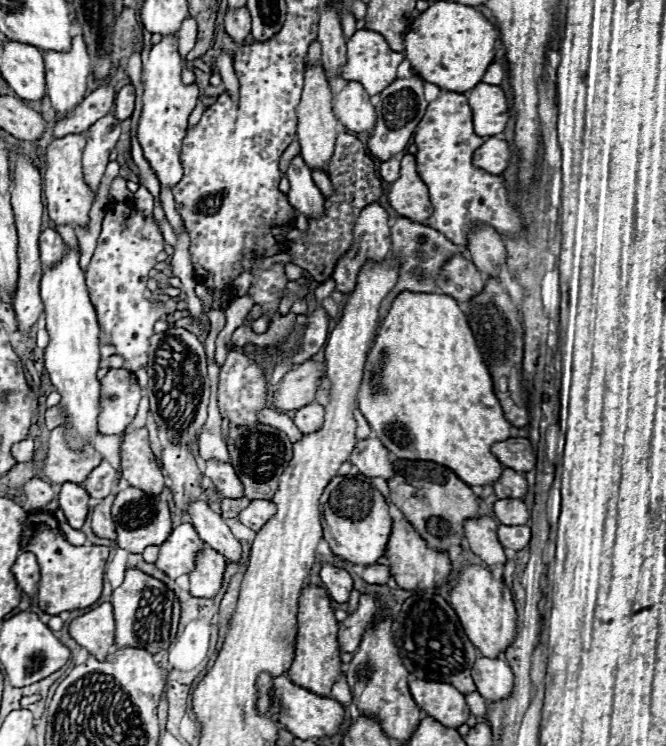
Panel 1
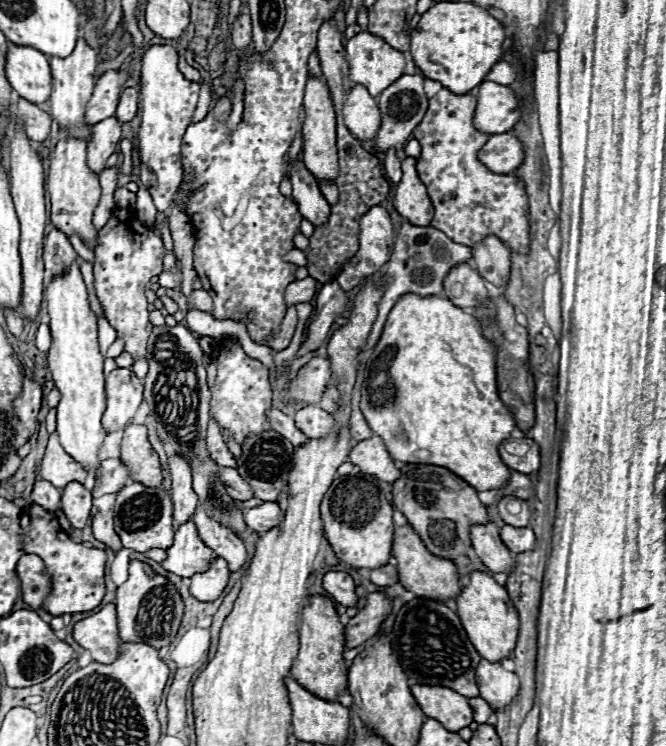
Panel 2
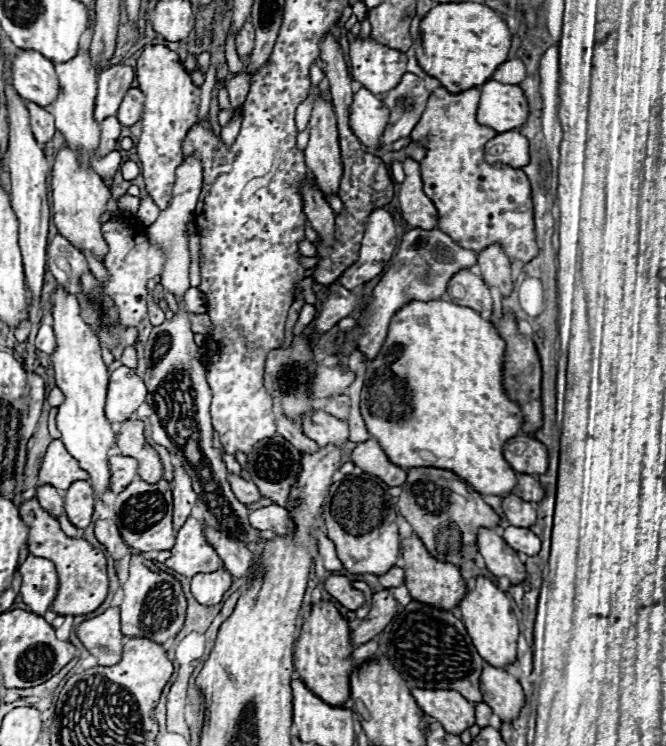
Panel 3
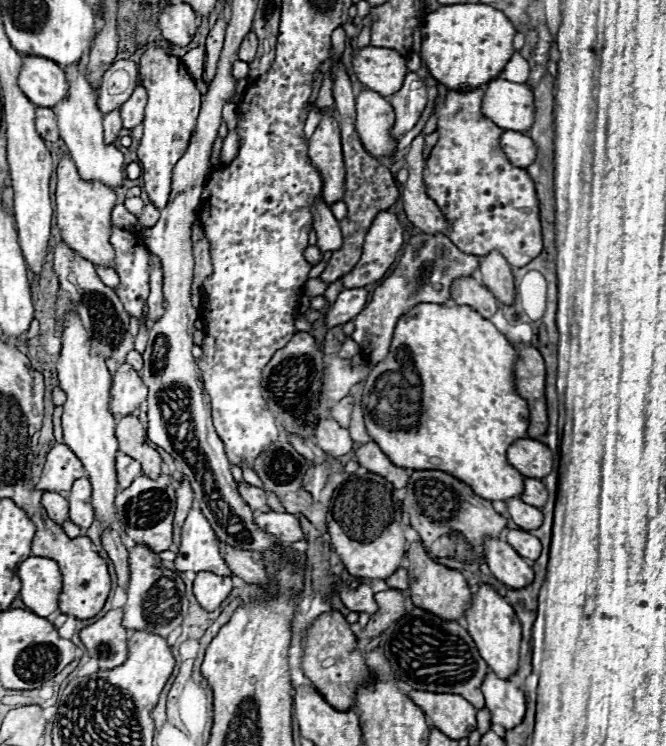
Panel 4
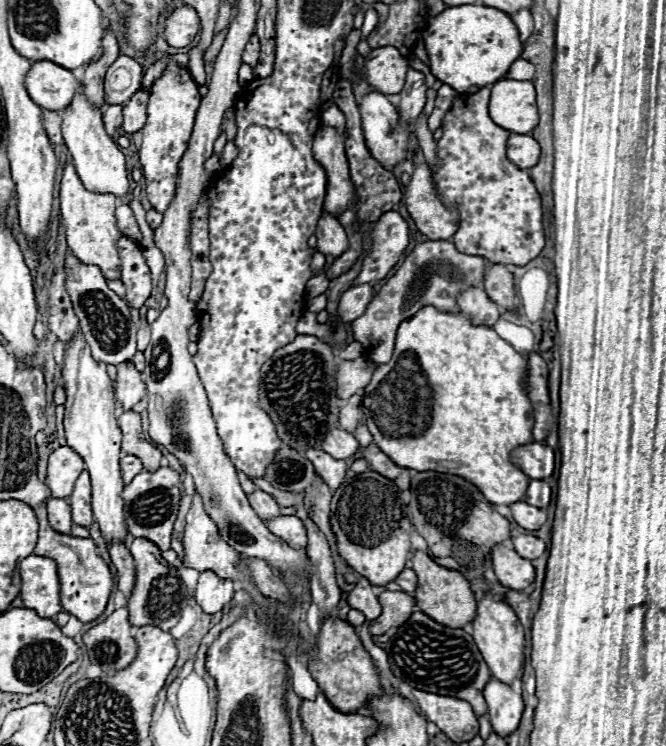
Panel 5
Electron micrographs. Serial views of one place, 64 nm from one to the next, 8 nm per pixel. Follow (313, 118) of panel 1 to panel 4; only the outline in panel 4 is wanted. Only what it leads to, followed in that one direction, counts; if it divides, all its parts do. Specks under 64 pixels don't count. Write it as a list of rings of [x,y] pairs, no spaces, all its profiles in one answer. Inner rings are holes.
[[[320,110],[320,114],[322,122],[310,138],[308,156],[322,174],[322,198],[328,206],[332,206],[334,202],[340,202],[344,198],[346,170],[342,160],[338,122],[328,118],[326,110]]]

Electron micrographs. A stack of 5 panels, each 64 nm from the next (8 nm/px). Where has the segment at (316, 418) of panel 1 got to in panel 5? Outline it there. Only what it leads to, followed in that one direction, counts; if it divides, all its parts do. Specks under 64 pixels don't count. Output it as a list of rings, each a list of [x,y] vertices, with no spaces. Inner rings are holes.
[[[328,426],[328,434],[322,442],[322,450],[334,456],[336,460],[346,460],[346,458],[352,458],[360,450],[360,446],[358,446],[358,440],[346,430]]]

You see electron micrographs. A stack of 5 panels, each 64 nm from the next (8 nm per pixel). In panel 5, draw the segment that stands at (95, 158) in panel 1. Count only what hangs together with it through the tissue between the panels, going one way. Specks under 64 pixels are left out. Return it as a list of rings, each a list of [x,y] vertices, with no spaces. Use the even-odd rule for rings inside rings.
[[[110,104],[106,110],[104,110],[104,126],[106,126],[106,132],[112,136],[116,128],[122,126],[122,110],[124,106],[122,104]]]

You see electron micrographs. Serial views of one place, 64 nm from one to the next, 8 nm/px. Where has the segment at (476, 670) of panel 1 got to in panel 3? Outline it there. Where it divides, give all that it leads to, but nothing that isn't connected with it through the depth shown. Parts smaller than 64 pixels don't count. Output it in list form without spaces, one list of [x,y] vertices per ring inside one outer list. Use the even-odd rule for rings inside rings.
[[[486,664],[480,676],[480,690],[484,702],[502,722],[514,722],[520,716],[524,706],[524,692],[512,674]]]

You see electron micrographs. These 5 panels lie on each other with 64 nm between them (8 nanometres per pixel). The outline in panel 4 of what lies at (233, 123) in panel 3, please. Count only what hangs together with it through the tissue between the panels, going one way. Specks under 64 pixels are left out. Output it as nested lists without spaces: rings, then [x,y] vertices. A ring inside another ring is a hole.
[[[237,128],[228,132],[227,136],[222,142],[221,157],[222,163],[226,164],[232,161],[239,150],[239,140]]]

